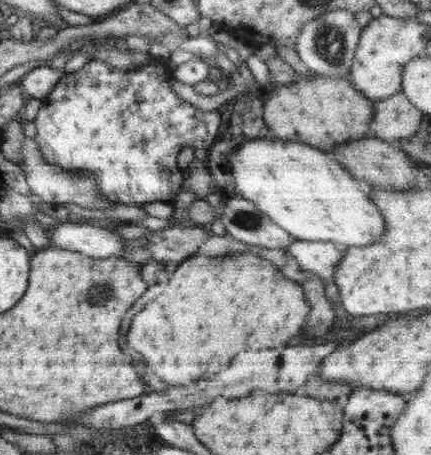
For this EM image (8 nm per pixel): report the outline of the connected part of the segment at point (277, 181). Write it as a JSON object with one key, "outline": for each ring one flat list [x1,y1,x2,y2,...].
{"outline":[[270,135,233,148,228,164,233,175,233,193,255,203,264,215,269,216,292,237,304,241,332,242,347,248,369,246,386,232,385,218,369,194,359,190,357,178,341,168,330,154,318,148,311,148,297,140,283,140]]}

